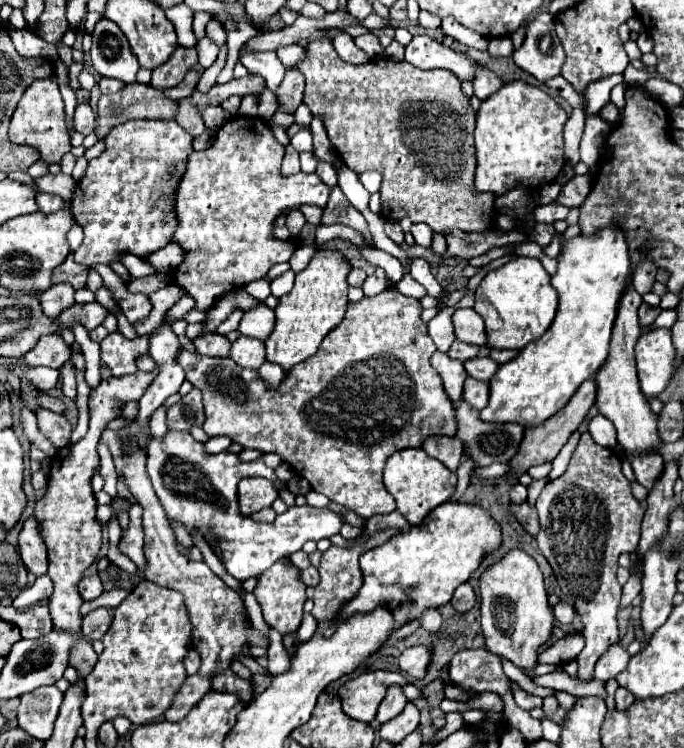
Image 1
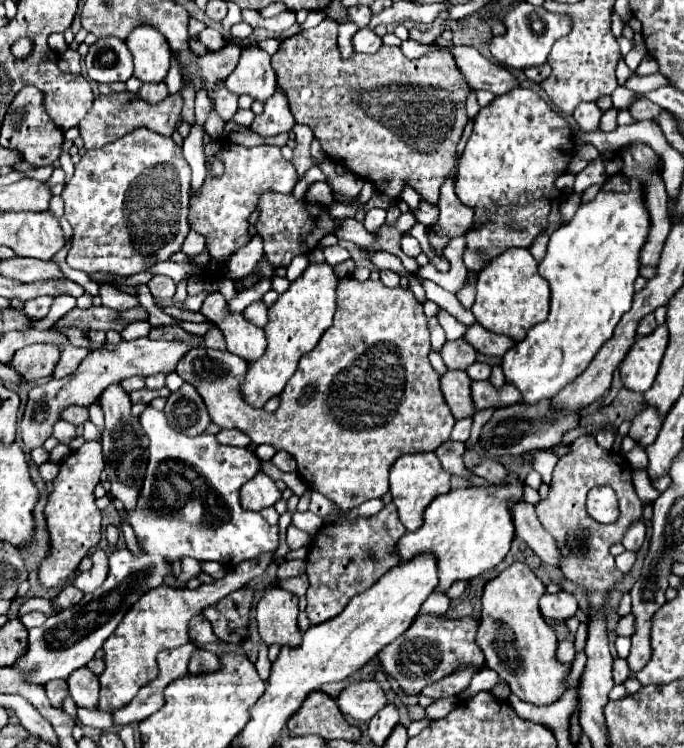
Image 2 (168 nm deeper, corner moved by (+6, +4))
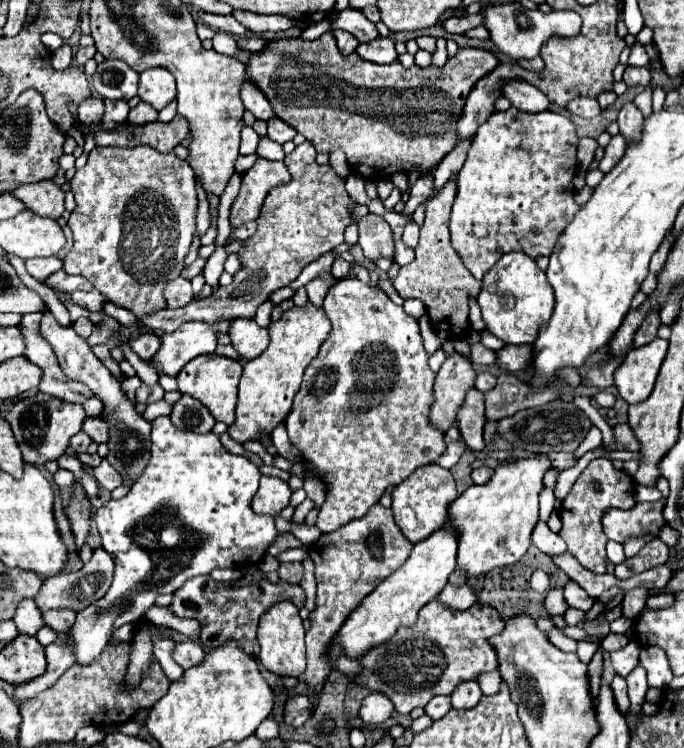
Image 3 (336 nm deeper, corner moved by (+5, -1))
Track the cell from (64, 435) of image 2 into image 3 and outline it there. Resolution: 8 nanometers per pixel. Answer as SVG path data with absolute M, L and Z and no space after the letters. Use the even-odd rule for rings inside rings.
M79 432L77 436L71 438L71 448L73 448L77 454L81 454L81 452L87 452L87 448L89 448L91 442L93 442L93 440L91 440L85 432Z

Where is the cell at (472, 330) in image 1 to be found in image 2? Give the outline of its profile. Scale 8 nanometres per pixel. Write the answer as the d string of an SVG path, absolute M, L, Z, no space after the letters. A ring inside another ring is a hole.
M474 323L470 327L466 327L466 333L464 333L464 339L480 353L484 355L496 355L496 357L502 357L512 345L514 341L508 339L506 335L494 335L486 329L482 329L482 325Z

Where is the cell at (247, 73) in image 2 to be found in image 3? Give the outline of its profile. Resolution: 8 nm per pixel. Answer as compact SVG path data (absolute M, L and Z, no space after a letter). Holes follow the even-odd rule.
M249 80L241 88L241 100L245 104L245 110L249 110L257 120L265 120L267 122L273 116L269 100Z

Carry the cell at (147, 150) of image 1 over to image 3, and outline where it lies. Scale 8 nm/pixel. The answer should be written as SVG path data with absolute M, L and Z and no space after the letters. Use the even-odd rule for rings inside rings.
M103 146L103 148L95 148L91 154L89 154L89 160L83 168L79 168L75 172L75 176L71 178L71 188L73 188L73 194L75 194L75 200L77 200L77 208L71 212L71 218L69 218L69 228L73 230L73 248L71 252L65 256L65 266L63 270L67 274L75 274L75 276L83 276L87 278L95 290L103 292L103 296L107 296L109 302L113 302L115 306L121 306L121 308L127 308L131 310L137 318L143 318L143 316L149 316L151 312L157 312L157 310L163 310L167 308L165 304L165 298L163 298L163 288L175 280L181 270L185 268L185 256L189 252L189 246L193 242L193 234L195 234L195 214L197 214L197 190L195 190L195 174L193 170L189 168L189 164L185 160L179 160L173 152L171 154L161 154L157 150L153 150L151 146L137 146L137 148L113 148L113 146Z

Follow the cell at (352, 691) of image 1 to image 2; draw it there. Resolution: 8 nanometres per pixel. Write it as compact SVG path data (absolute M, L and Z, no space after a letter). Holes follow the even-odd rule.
M362 679L342 689L336 703L342 715L350 715L358 721L370 721L386 705L386 695L376 679Z

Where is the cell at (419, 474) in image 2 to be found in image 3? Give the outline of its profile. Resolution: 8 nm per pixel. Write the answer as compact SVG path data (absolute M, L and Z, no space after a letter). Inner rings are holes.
M427 464L423 468L417 468L407 480L403 480L393 490L393 506L391 508L393 508L393 514L395 514L395 524L401 528L403 536L411 544L417 544L447 522L449 504L457 496L459 494L457 494L457 488L455 488L455 480L453 480L449 470L445 470L437 464Z

